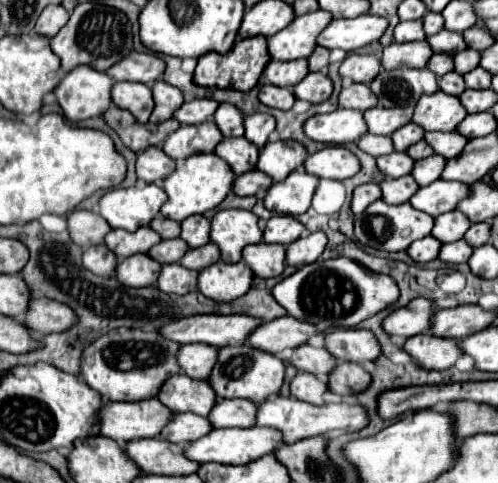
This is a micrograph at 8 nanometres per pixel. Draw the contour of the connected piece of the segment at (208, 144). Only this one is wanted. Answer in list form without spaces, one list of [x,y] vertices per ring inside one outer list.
[[[207,120],[203,124],[195,126],[179,126],[173,134],[167,136],[163,142],[163,152],[173,160],[183,160],[189,154],[201,154],[201,152],[213,152],[217,142],[221,142],[221,130],[217,130],[217,124]]]

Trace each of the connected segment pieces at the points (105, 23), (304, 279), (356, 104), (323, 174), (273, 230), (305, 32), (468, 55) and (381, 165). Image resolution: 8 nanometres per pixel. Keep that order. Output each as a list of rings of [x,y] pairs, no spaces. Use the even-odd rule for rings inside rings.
[[[81,2],[75,6],[69,22],[51,38],[51,50],[59,56],[63,72],[79,64],[87,64],[99,72],[113,66],[133,48],[131,24],[127,16],[115,8],[107,8],[103,2]]]
[[[335,258],[301,266],[295,274],[273,288],[273,296],[289,316],[327,330],[359,324],[361,320],[391,306],[399,298],[399,290],[393,278],[365,270],[365,266],[351,262],[349,258]]]
[[[351,84],[339,92],[337,108],[353,108],[353,110],[369,110],[377,106],[377,96],[371,94],[367,84]]]
[[[327,146],[305,158],[303,170],[317,178],[345,180],[357,174],[359,160],[343,146]]]
[[[275,214],[273,218],[267,220],[267,228],[263,232],[263,242],[287,246],[289,242],[297,240],[301,236],[301,232],[303,232],[303,224],[297,222],[293,216]]]
[[[315,10],[303,16],[295,16],[295,20],[287,28],[267,38],[267,48],[271,58],[275,60],[307,58],[317,46],[315,44],[317,34],[329,22],[331,22],[331,14],[325,10]]]
[[[465,48],[465,50],[457,52],[457,54],[453,54],[453,66],[455,66],[453,70],[459,72],[459,74],[465,74],[465,72],[479,66],[479,58],[481,58],[481,54],[477,50]]]
[[[391,152],[391,154],[377,158],[377,168],[387,178],[399,178],[399,176],[405,176],[411,172],[413,158],[409,158],[405,152]]]

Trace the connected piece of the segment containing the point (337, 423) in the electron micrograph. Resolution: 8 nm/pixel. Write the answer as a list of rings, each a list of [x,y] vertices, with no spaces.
[[[277,396],[275,400],[265,400],[263,404],[257,406],[257,416],[255,416],[255,426],[269,426],[275,428],[283,434],[285,444],[293,444],[303,438],[311,436],[321,436],[321,434],[331,434],[335,430],[339,432],[357,432],[367,424],[367,414],[361,406],[357,404],[323,404],[315,406],[297,398],[285,398]]]

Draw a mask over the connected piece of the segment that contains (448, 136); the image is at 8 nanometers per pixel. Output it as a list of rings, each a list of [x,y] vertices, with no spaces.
[[[425,132],[425,142],[443,158],[453,158],[463,150],[467,138],[461,138],[457,132]]]

